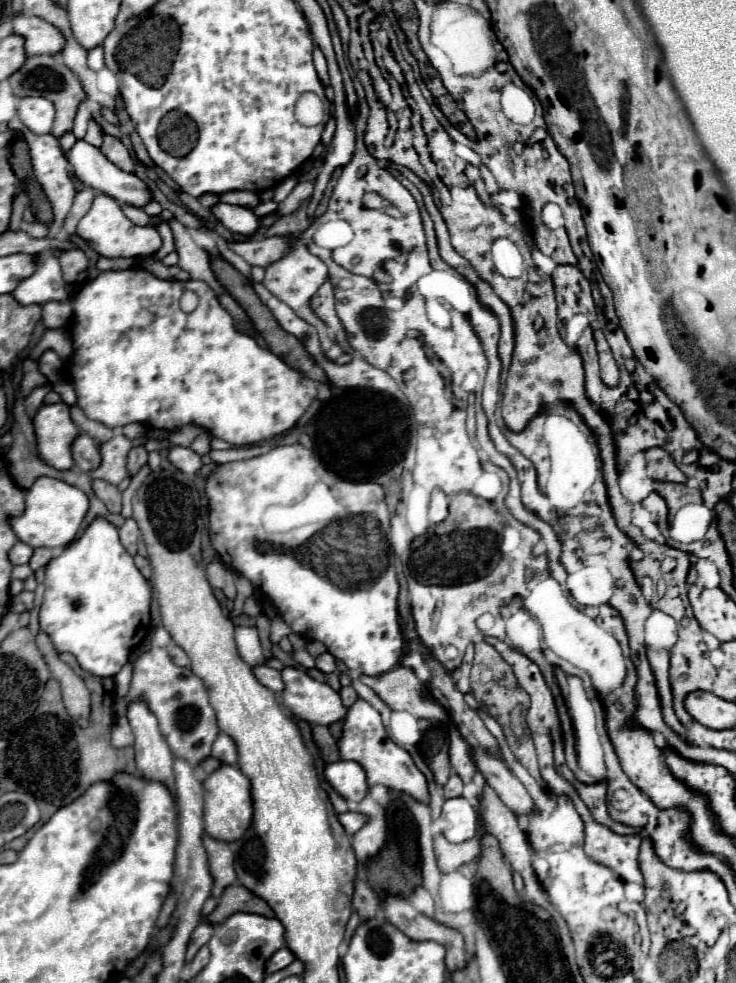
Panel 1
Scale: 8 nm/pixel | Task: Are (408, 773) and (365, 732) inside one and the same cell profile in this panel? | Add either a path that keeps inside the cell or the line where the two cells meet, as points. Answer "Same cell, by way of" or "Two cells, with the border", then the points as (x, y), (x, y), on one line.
Same cell, by way of (380, 756)

